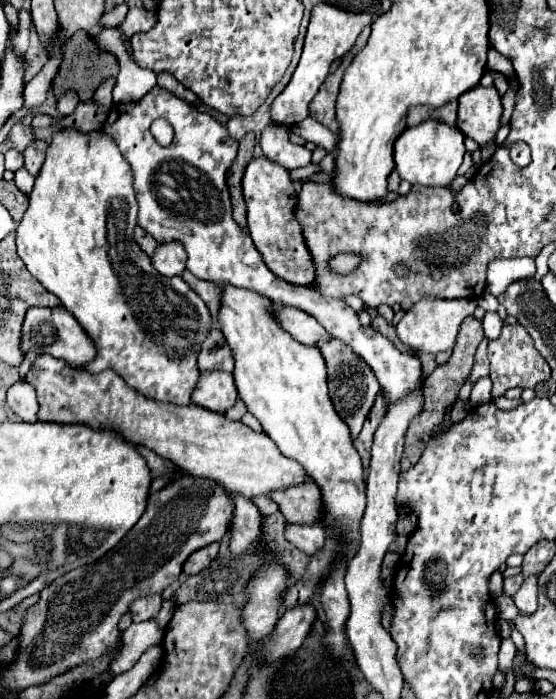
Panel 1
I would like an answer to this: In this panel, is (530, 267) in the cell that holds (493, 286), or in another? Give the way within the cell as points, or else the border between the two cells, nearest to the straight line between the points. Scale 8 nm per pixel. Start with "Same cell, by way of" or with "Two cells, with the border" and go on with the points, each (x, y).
Same cell, by way of (499, 285)

